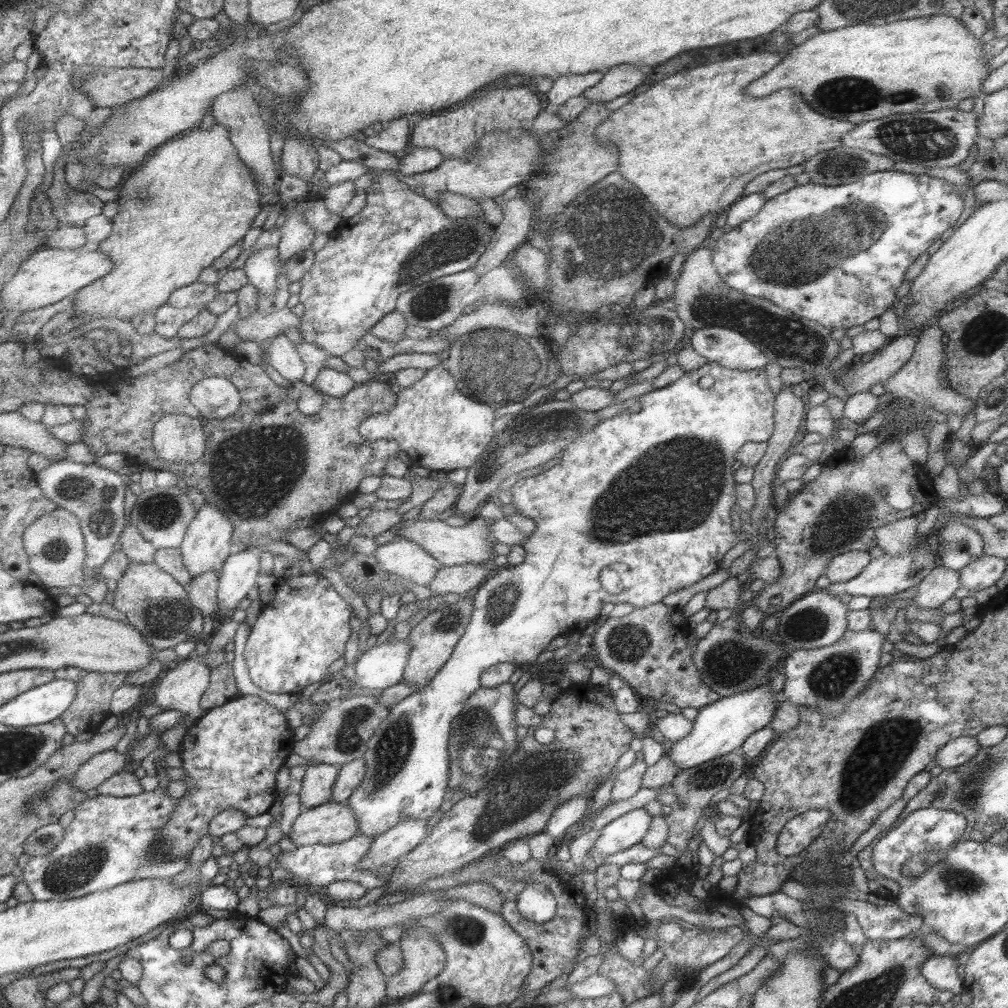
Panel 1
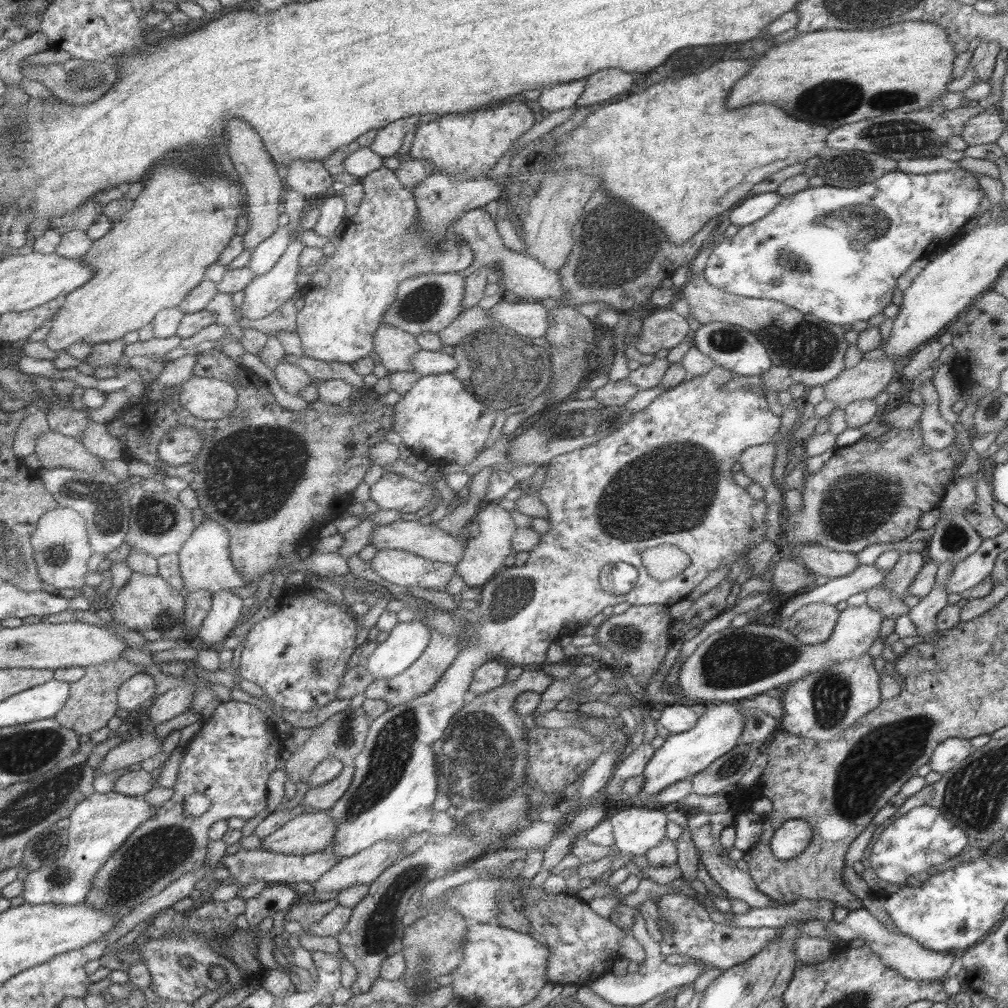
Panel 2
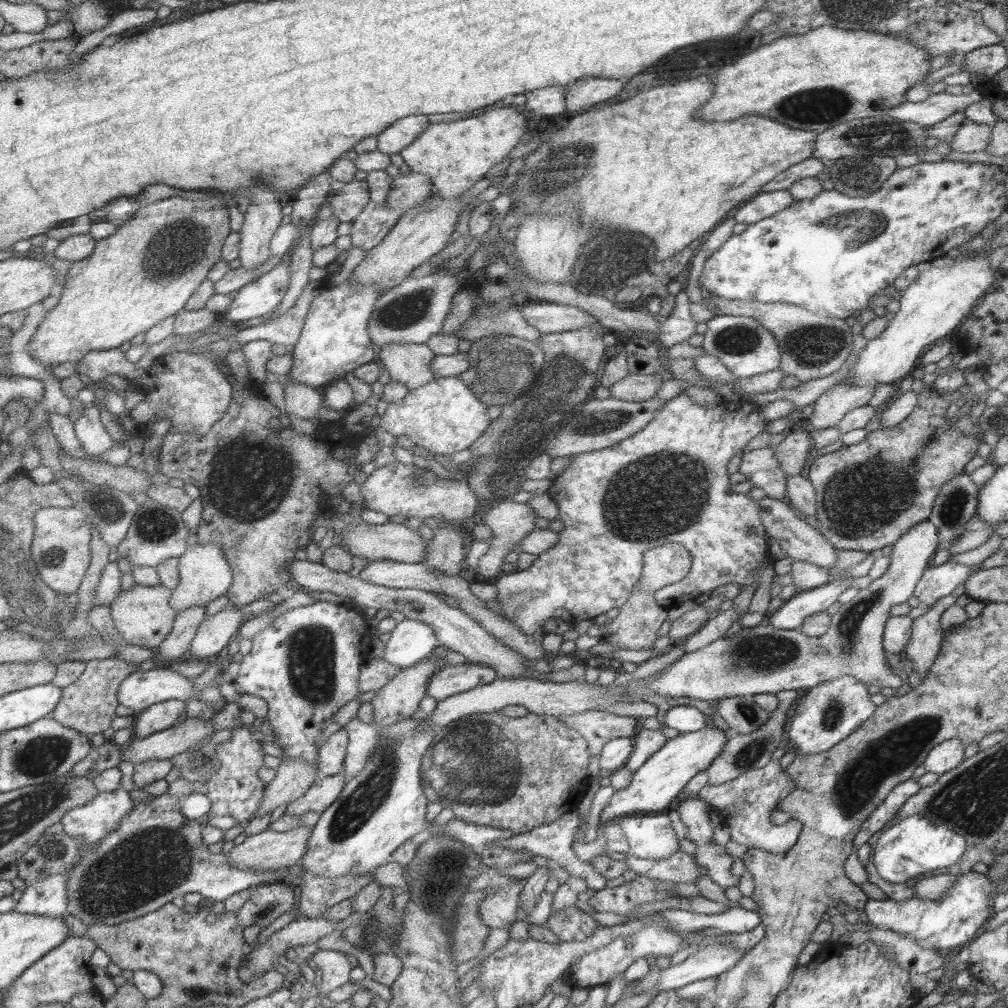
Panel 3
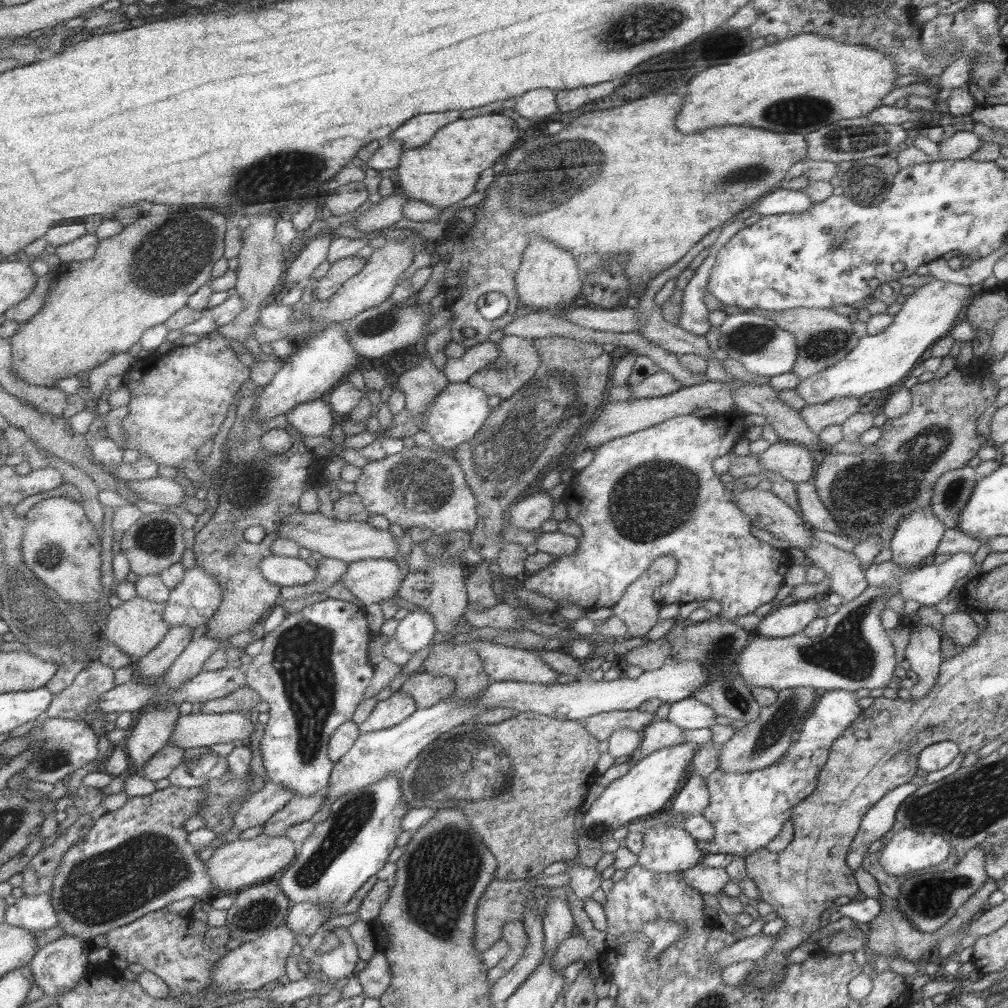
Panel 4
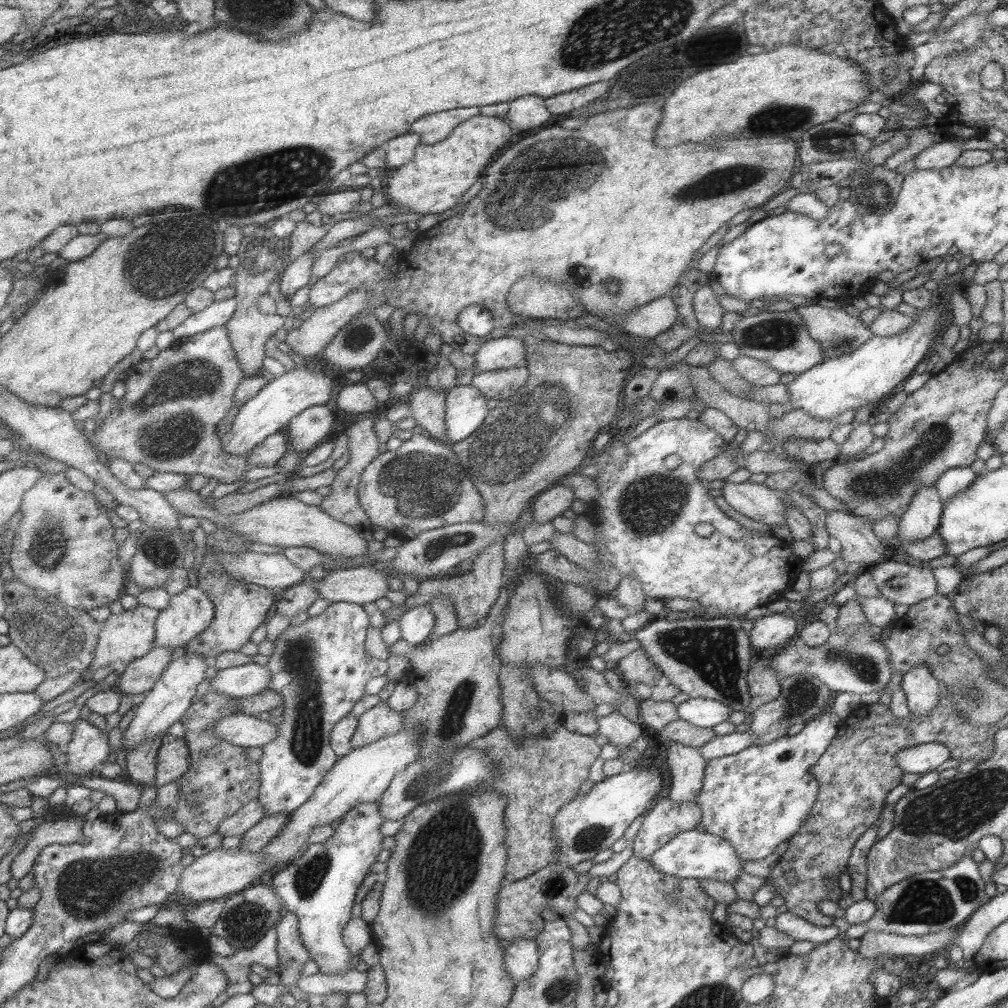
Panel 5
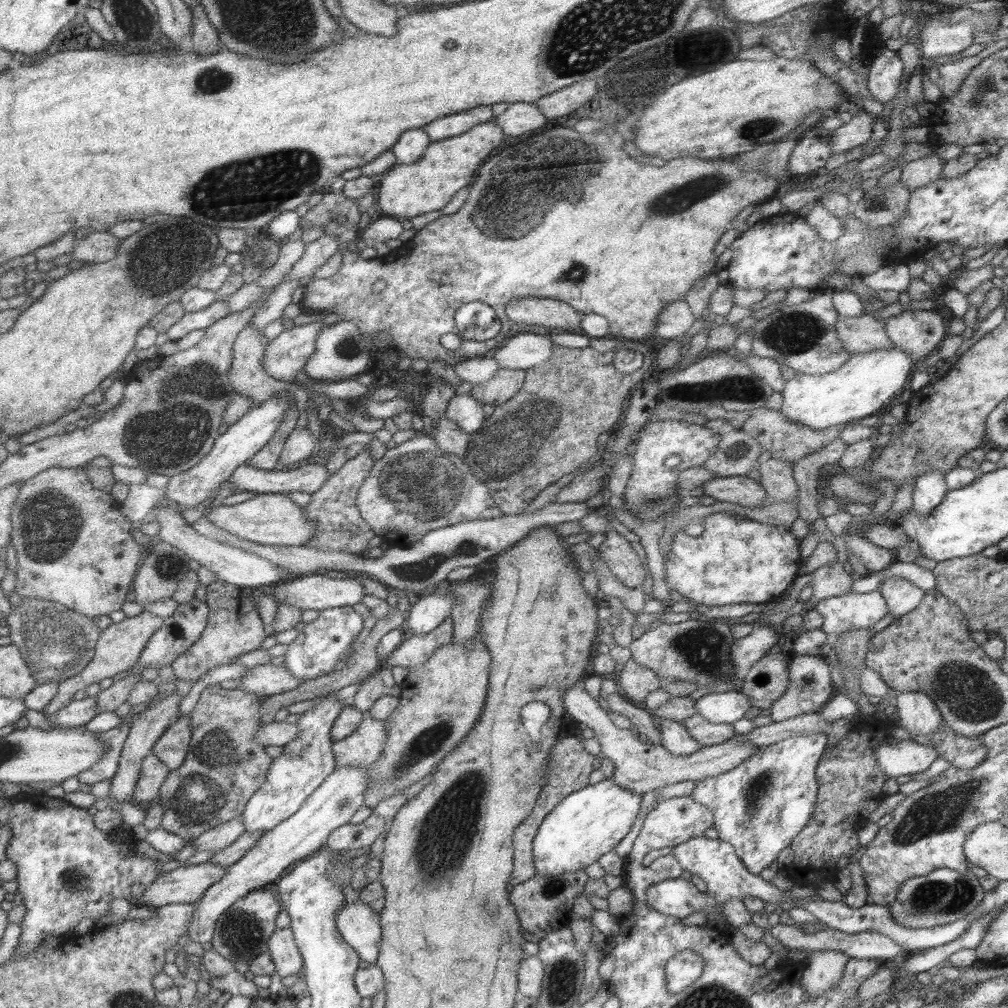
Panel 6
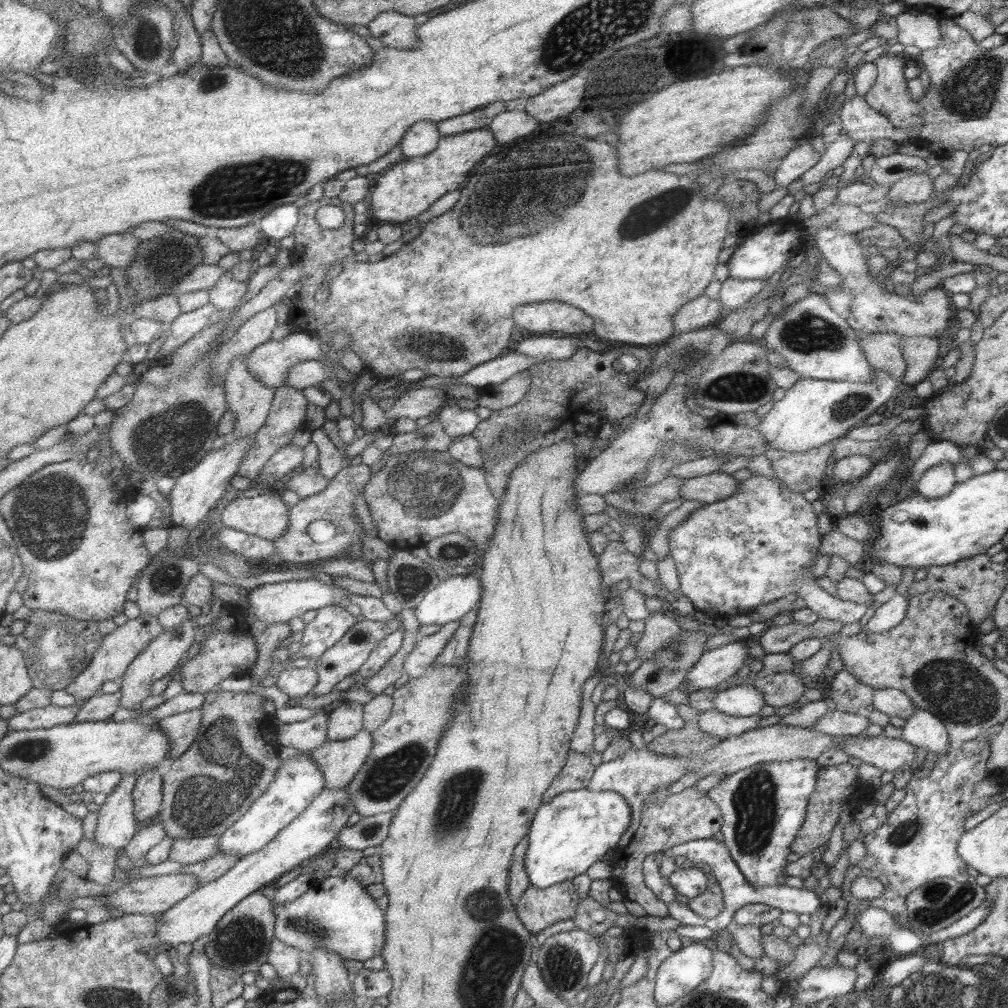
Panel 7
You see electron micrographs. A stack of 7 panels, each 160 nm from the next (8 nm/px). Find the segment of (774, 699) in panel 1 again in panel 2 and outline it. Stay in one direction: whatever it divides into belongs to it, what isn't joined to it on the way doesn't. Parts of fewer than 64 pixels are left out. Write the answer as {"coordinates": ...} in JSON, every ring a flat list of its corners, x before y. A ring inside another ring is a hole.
{"coordinates":[[706,702,705,711,698,716,695,726,682,733,670,733,663,745,654,750,640,774,644,782,640,791,633,799,629,799,626,805,645,806,647,800,671,783,691,778,705,770,716,758,723,756,739,743,742,728,741,713,733,702]]}

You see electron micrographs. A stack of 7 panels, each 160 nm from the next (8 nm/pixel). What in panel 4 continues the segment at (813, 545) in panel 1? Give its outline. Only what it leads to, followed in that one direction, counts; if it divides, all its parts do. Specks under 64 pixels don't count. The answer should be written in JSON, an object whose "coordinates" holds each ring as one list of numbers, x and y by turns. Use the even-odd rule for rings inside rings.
{"coordinates":[[974,357,968,365,956,365,941,378,933,377,926,382,915,383,910,387,911,408,897,416,887,419,881,428,881,436,874,444,875,452,862,454,838,454,824,451,823,460,815,465,811,484,815,488,819,501,831,518,841,527,844,536,857,543,877,534,883,548,887,548,901,518,913,510,930,506,933,486,941,474,947,470,964,468,977,454,983,444,981,433,977,431,978,418,984,408,994,402,999,387,989,379,990,364]]}

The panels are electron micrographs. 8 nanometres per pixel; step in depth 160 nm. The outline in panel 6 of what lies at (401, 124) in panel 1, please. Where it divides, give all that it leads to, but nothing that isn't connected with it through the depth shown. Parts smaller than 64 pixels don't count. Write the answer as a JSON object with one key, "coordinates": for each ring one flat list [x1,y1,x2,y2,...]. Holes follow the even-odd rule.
{"coordinates":[[491,105,476,106,470,110,443,116,429,122,422,130,428,134,431,141,438,141,447,137,459,136,471,127,492,119]]}

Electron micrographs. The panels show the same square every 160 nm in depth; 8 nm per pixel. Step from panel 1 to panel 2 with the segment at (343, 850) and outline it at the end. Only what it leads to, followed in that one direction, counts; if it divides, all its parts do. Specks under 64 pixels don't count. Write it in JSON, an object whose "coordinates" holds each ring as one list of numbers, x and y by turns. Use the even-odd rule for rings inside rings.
{"coordinates":[[239,848,234,854,224,854,217,862,217,866,228,870,231,878,236,878,237,887,251,884,256,880,264,880,270,884,285,884,289,882,315,882,321,874,326,873,338,860,329,850,317,851,311,854,281,854,268,850,246,850]]}

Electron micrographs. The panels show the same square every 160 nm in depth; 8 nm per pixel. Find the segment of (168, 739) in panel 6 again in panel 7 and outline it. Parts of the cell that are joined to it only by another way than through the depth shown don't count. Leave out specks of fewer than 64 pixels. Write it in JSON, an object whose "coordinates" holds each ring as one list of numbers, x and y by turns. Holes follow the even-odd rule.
{"coordinates":[[195,708,164,717,157,722,160,729,169,737,168,761,189,749,199,730,201,719,202,710]]}

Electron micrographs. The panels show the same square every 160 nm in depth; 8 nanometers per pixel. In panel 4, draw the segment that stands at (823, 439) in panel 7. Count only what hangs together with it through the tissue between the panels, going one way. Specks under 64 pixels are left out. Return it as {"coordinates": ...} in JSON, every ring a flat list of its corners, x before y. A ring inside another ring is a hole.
{"coordinates":[[937,279,917,287,901,303,901,309,883,332,864,335,858,343,833,366,828,366,807,378,800,379,794,391,809,404,825,404,831,398,851,396,861,398,867,392,877,392,908,378,919,356,940,338,950,334,951,327,963,317,968,302,979,290,975,286,955,285]]}

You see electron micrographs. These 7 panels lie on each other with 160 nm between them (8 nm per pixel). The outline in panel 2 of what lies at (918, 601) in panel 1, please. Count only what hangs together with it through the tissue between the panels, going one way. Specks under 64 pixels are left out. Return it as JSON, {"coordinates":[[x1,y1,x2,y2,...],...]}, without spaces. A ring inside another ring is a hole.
{"coordinates":[[951,561,940,562,930,592,907,613,909,621,913,622,916,628,914,636,918,636,918,638,929,636,937,629,935,617,939,611,948,606,948,594,945,593,944,582,952,568]]}

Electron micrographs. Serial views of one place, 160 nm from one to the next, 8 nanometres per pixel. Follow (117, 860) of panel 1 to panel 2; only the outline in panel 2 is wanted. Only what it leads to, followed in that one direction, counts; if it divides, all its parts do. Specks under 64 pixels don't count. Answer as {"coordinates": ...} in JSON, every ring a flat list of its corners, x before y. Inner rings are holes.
{"coordinates":[[113,790,101,794,91,793,87,798,75,805,68,815,68,843,63,856,57,858,47,866,40,866,37,870,28,872,22,880,24,890,20,894,24,902,33,906,37,904,76,904,81,903,90,891,90,882,94,872,122,845,122,842,130,835,130,832,144,820,147,820,155,812,157,806,147,804,142,798,125,796]]}

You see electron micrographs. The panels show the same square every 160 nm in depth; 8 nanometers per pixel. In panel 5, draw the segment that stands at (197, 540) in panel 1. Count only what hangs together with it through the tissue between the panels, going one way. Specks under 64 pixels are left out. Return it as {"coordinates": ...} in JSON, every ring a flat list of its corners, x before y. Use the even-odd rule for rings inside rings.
{"coordinates":[[198,586,181,590,169,598,167,608,158,612,154,624,154,646,175,650,201,634,215,614,213,603]]}

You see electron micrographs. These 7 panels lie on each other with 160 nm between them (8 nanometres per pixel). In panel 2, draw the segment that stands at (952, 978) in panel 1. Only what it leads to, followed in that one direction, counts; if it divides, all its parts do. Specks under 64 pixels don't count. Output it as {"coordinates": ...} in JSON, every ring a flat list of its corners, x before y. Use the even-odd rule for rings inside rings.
{"coordinates":[[863,907,849,911,845,919,839,923,835,923,832,918,827,920,826,927,829,934,833,938,837,938,840,944,853,939,861,940,863,945,867,945,871,949,871,953,879,957,879,961,895,970,896,974,903,976,908,981,930,982,935,980,935,986,937,986,945,980,945,974,954,961,954,956,926,950,906,935,895,933,895,931,889,932,877,918,873,917]]}

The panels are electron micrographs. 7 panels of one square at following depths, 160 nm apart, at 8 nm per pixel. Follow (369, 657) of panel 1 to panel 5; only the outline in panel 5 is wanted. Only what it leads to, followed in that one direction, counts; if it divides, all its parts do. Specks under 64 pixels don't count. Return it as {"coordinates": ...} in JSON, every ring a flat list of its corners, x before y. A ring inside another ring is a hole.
{"coordinates":[[420,605,407,610,397,620,400,626,401,639,412,645,419,645,434,628,434,620,435,616,429,610,429,606]]}

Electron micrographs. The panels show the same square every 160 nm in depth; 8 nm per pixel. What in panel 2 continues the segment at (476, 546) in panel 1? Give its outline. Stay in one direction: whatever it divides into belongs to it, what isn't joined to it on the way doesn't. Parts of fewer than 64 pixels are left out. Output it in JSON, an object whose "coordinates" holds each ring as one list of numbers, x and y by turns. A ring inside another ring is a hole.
{"coordinates":[[398,520,391,522,391,524,385,524,385,526,376,526,373,528,368,544,377,549,377,551,405,551,430,561,456,565,464,553,465,539,465,536,455,539,455,537,451,537,451,535,441,531,435,524,422,525,419,520,410,522]]}

